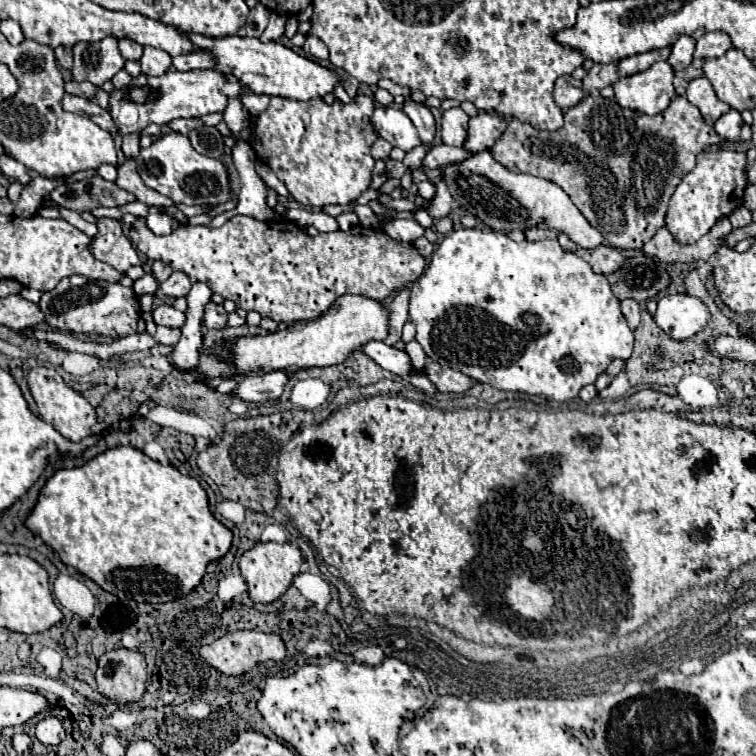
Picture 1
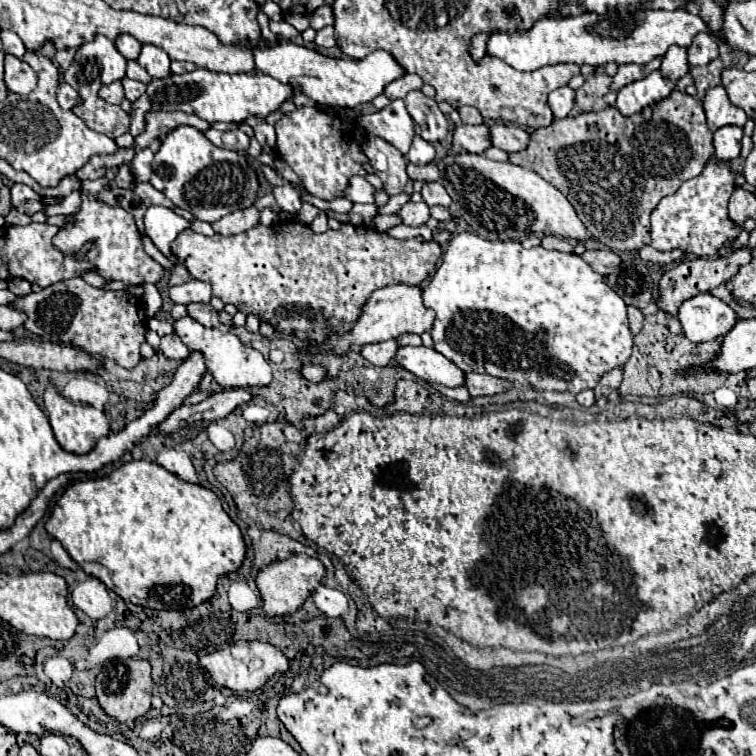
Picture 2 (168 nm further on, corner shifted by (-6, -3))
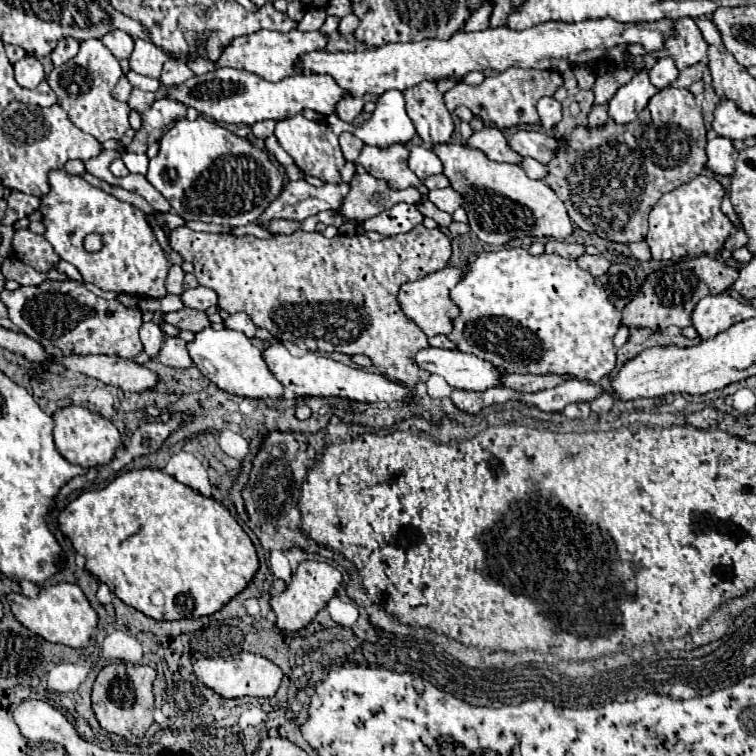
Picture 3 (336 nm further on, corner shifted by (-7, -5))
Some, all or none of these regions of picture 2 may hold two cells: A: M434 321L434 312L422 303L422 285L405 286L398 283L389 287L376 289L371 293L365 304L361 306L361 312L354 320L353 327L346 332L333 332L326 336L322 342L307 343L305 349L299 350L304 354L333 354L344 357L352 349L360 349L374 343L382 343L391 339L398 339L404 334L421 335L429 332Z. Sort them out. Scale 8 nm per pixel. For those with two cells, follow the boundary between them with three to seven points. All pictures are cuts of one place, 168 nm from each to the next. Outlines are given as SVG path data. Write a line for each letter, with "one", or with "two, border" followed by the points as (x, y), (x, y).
A: one

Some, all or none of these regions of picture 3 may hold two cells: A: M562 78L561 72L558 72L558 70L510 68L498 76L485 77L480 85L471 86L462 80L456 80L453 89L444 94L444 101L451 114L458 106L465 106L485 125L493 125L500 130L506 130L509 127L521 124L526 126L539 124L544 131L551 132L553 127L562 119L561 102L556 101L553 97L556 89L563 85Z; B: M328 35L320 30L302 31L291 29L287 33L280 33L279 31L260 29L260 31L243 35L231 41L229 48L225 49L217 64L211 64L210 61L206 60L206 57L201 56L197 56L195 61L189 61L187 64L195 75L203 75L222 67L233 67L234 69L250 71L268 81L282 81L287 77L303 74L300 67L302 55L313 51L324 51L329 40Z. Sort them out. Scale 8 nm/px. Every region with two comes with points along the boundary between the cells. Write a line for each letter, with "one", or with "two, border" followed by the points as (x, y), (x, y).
A: two, border (552, 96), (545, 95), (535, 104), (539, 123)
B: one

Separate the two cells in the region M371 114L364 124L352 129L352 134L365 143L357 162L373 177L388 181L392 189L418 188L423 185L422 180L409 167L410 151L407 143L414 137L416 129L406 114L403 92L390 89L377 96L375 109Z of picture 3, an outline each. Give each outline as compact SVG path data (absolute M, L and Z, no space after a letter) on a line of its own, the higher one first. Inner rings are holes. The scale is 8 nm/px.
M390 89L377 96L375 109L364 124L352 129L365 145L387 147L394 143L407 144L416 133L406 114L402 91Z
M394 143L387 147L365 145L358 157L358 163L367 173L388 181L392 189L418 188L422 180L409 167L410 151L407 144Z

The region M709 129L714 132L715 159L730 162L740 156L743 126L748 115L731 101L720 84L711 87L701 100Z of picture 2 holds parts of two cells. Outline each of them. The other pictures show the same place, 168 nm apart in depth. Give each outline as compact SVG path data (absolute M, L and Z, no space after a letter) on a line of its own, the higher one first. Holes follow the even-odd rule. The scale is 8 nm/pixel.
M720 84L711 87L701 102L706 113L707 126L713 132L725 125L743 127L748 121L745 111L731 104L724 87Z
M725 125L714 131L713 145L715 146L715 159L730 162L740 156L741 141L744 136L743 127Z

